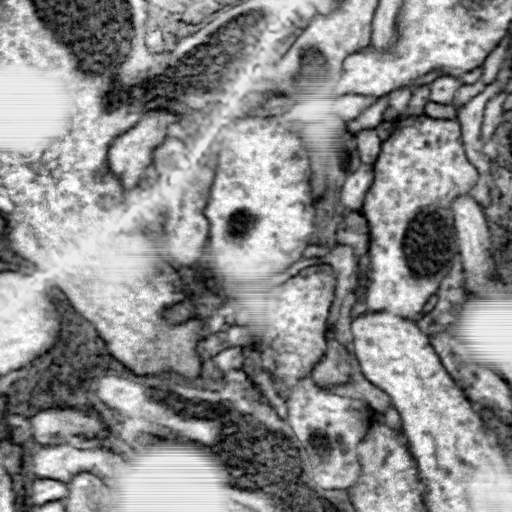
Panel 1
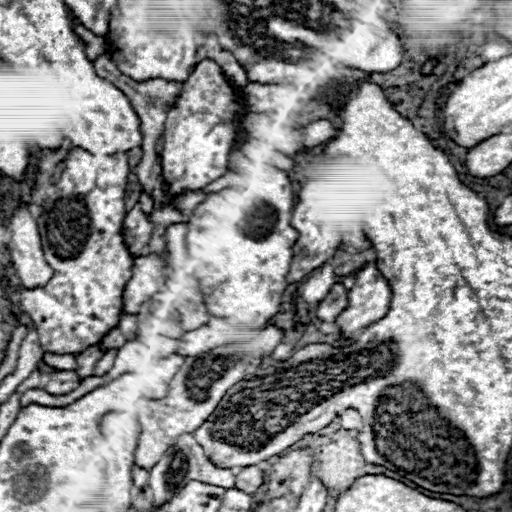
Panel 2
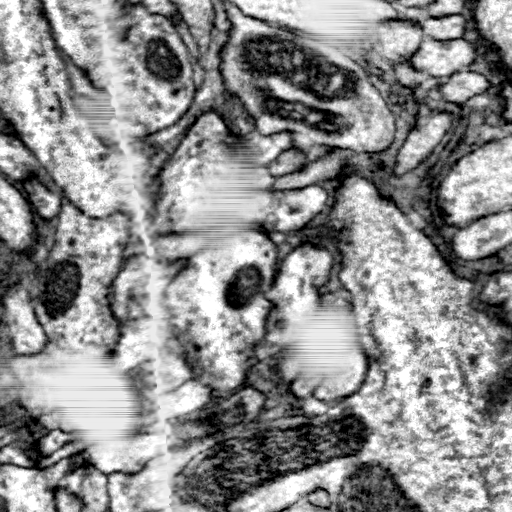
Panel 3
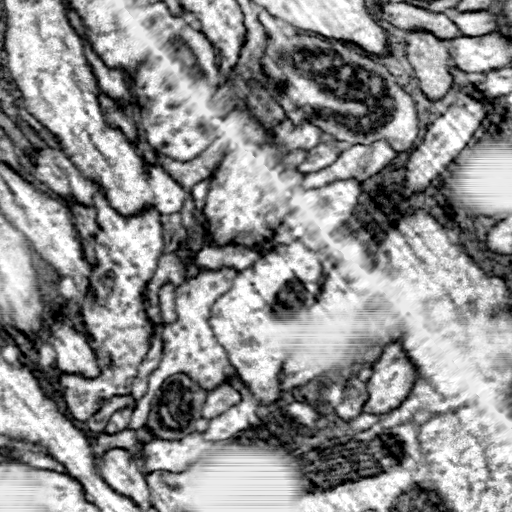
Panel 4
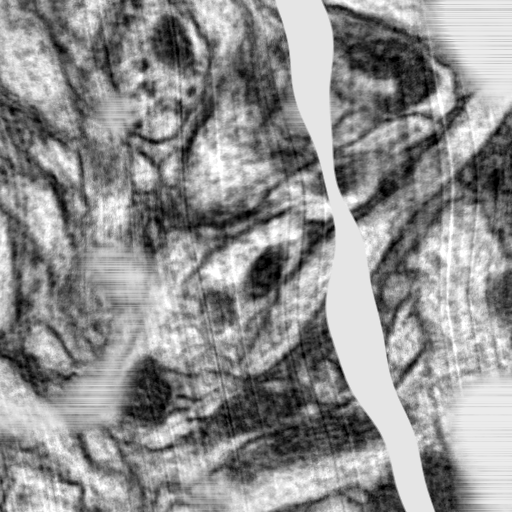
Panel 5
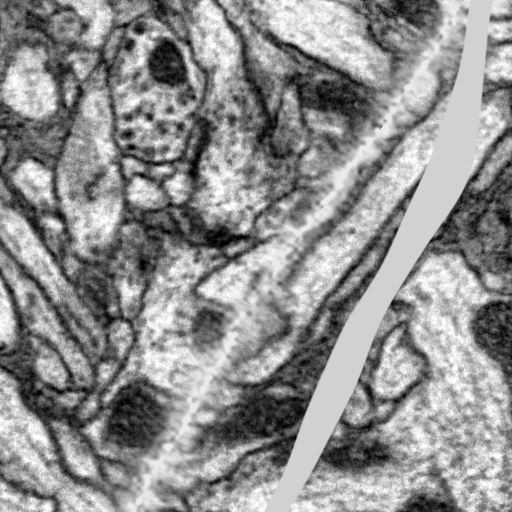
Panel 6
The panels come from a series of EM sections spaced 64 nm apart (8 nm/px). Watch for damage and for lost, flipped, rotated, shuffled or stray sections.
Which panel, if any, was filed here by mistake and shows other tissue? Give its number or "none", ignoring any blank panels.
none

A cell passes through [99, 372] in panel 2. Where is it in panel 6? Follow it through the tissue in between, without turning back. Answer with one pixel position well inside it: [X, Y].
[187, 348]

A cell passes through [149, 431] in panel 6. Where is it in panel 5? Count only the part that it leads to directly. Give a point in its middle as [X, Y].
[150, 394]

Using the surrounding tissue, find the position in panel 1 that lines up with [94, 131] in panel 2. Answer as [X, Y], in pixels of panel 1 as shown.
[393, 339]

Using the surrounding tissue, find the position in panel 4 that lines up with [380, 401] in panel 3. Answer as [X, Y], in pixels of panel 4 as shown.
[423, 416]

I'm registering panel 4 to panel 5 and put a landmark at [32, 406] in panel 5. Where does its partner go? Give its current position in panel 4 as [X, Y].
[58, 423]

